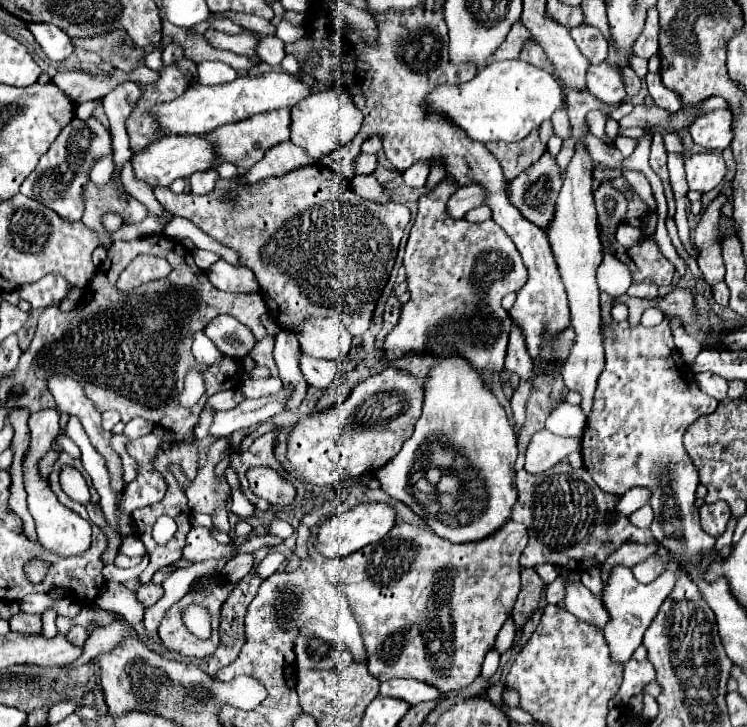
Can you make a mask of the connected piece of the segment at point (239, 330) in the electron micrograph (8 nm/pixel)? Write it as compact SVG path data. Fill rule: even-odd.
M220 315L208 323L204 333L212 339L212 343L224 355L232 355L234 359L244 359L256 345L252 333L234 317Z

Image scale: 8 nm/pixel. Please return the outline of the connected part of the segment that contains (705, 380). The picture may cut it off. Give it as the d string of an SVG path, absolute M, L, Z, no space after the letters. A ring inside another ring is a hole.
M700 373L700 377L696 377L696 383L706 395L714 397L716 401L722 401L728 393L728 381L714 373Z

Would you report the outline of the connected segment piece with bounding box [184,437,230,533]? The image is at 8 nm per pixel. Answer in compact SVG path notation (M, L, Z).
M230 437L216 439L210 445L208 461L198 471L198 477L194 483L184 483L184 491L188 497L188 507L198 513L208 513L216 525L218 531L228 533L228 515L226 515L226 499L228 499L228 483L226 477L218 477L214 473L216 463L224 457L224 451L230 445Z

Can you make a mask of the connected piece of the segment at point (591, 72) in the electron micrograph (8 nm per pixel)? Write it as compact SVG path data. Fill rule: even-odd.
M606 61L590 65L586 71L586 89L590 95L606 105L622 103L626 98L622 69Z

